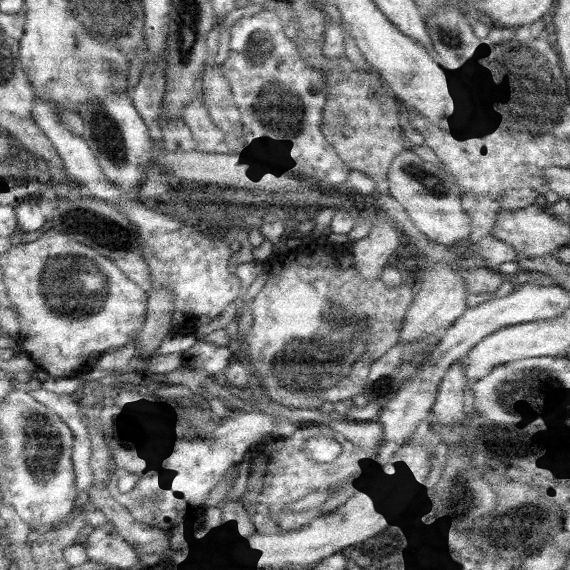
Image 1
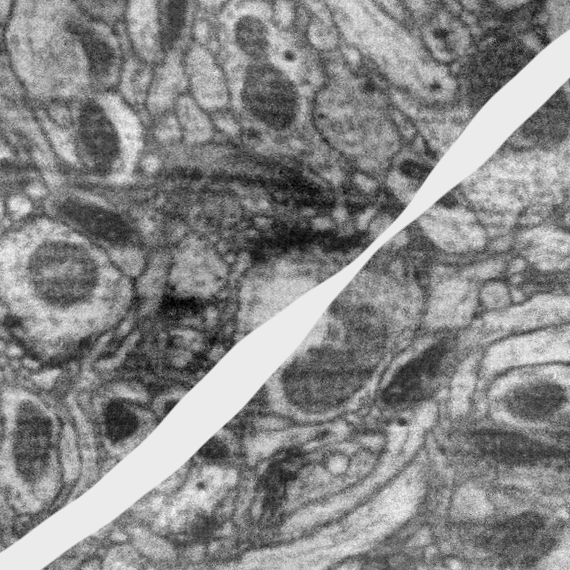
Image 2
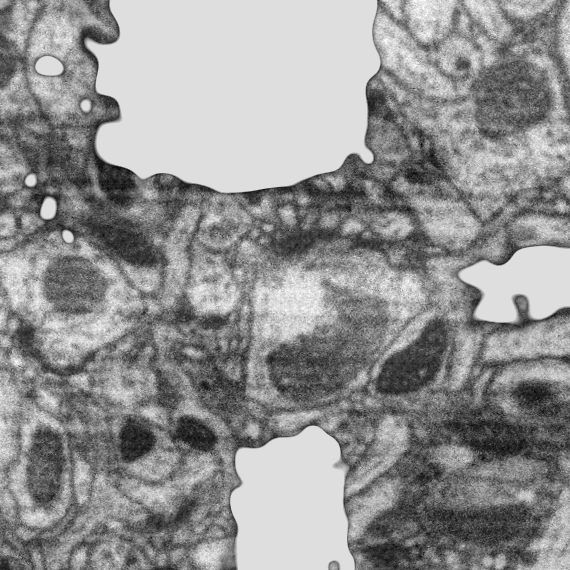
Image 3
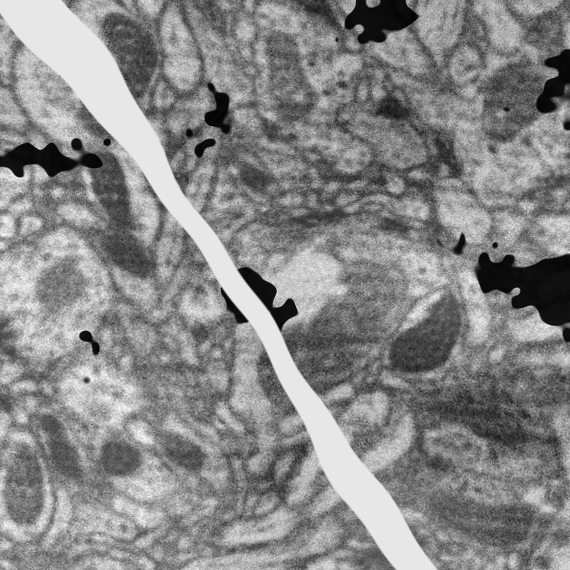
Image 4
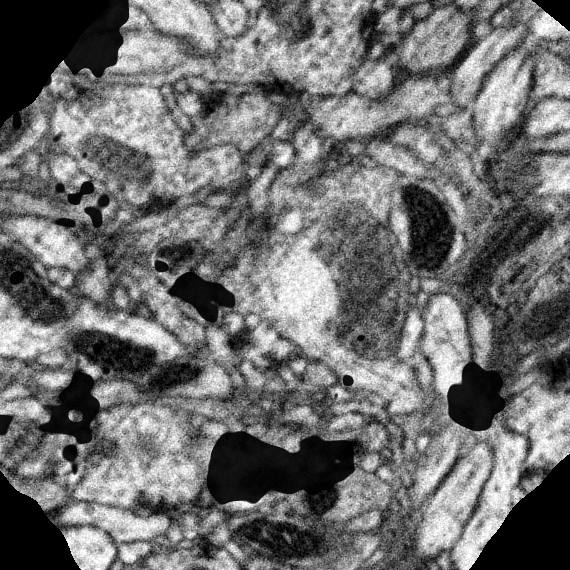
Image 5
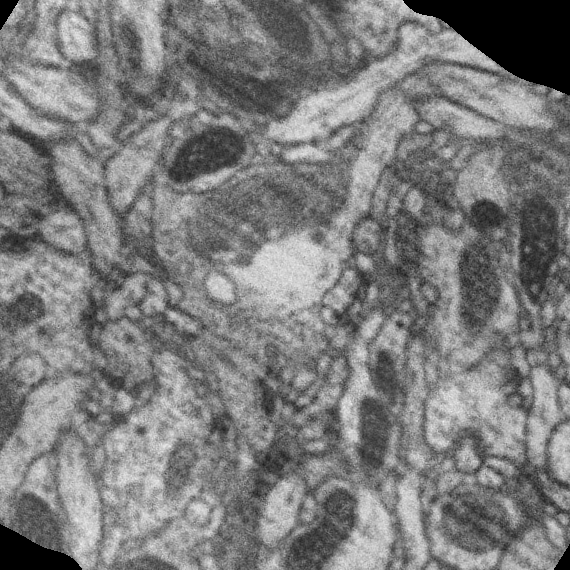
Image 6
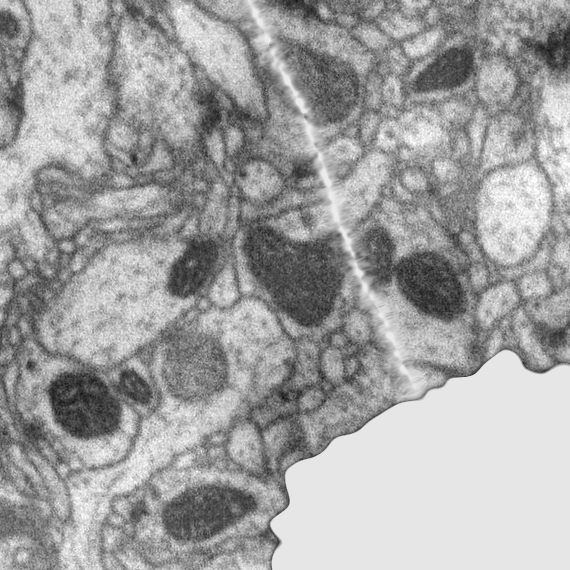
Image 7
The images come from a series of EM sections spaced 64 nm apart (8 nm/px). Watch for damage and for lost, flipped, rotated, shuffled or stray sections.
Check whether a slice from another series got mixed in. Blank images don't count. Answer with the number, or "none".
7

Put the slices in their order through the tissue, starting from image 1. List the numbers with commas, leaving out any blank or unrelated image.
1, 2, 3, 4, 5, 6

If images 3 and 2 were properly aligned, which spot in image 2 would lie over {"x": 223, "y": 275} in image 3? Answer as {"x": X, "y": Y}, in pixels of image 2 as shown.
{"x": 210, "y": 261}

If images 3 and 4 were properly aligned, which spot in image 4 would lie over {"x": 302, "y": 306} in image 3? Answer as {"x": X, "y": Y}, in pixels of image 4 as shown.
{"x": 310, "y": 287}

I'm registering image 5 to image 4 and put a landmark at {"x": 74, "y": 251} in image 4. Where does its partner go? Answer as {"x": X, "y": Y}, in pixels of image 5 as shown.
{"x": 128, "y": 420}

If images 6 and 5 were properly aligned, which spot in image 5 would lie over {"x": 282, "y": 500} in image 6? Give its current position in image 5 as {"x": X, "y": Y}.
{"x": 73, "y": 252}

